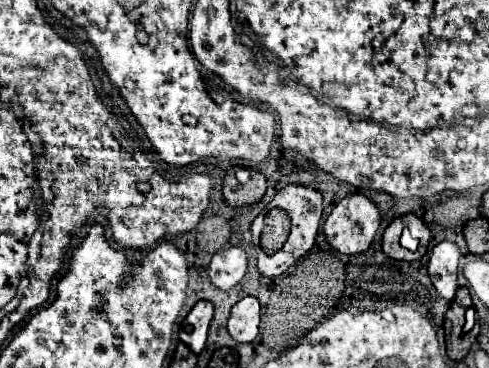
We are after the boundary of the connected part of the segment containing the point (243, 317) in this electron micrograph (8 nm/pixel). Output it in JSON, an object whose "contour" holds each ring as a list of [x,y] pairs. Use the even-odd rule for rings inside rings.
{"contour":[[[245,296],[231,308],[227,332],[237,342],[253,342],[259,334],[259,300]]]}

